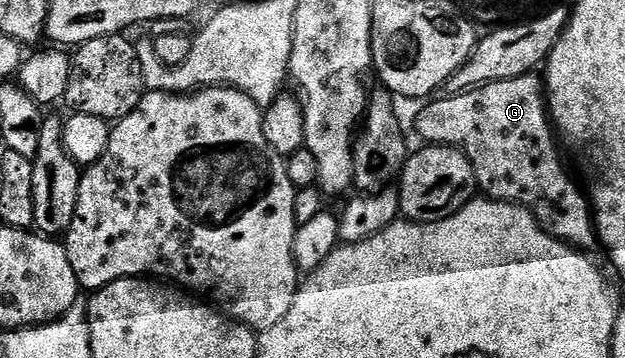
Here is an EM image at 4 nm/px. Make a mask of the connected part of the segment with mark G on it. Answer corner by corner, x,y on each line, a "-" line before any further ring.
537,73
516,76
512,80
489,82
459,94
447,93
445,97
435,97
427,101
423,105
427,106
419,112
418,119
414,122
419,136
423,138
421,140
423,143
453,146
466,161
472,164
477,189
485,197
492,198
495,202
513,202
515,206
529,210
538,225
558,241
574,248
595,245
596,227
592,207
585,193
574,194
574,186
570,183
561,160
558,159
560,146
548,117
544,86

